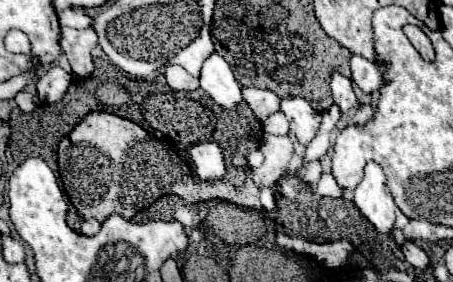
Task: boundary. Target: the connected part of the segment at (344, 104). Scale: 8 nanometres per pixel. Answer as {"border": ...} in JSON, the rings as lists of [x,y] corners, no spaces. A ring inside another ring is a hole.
{"border":[[[334,72],[334,74],[332,74],[332,80],[330,80],[330,88],[332,88],[334,104],[336,104],[342,112],[348,112],[348,108],[358,106],[358,100],[356,100],[356,94],[354,94],[352,80],[350,80],[350,78],[344,78],[342,74]]]}

